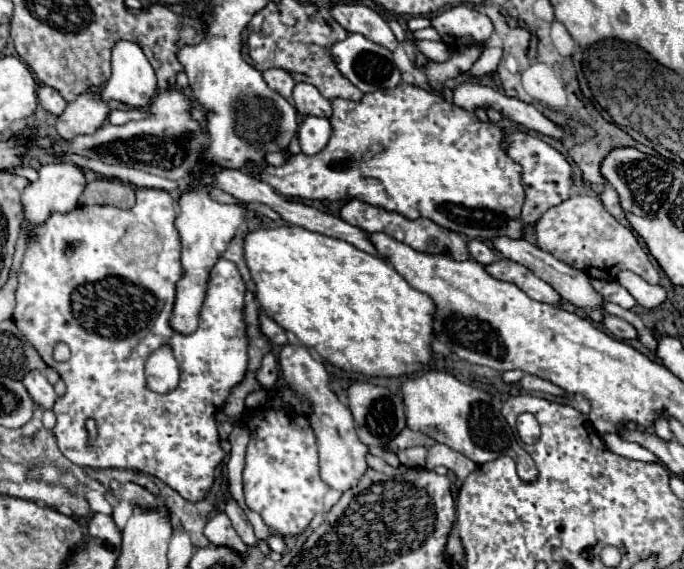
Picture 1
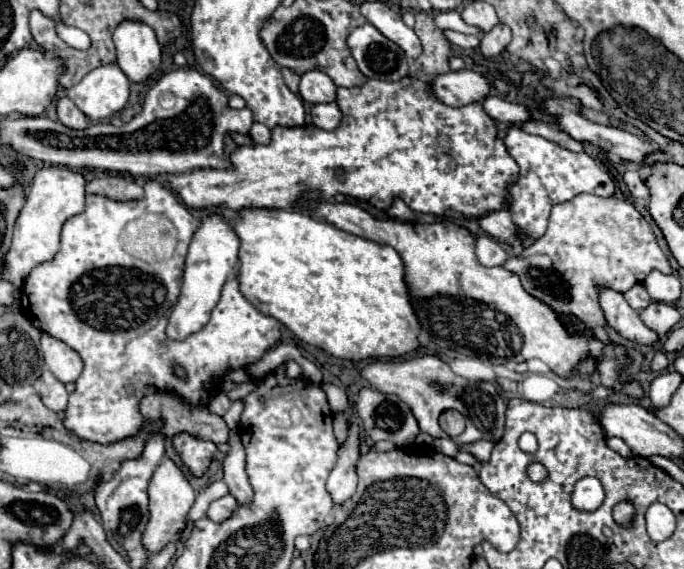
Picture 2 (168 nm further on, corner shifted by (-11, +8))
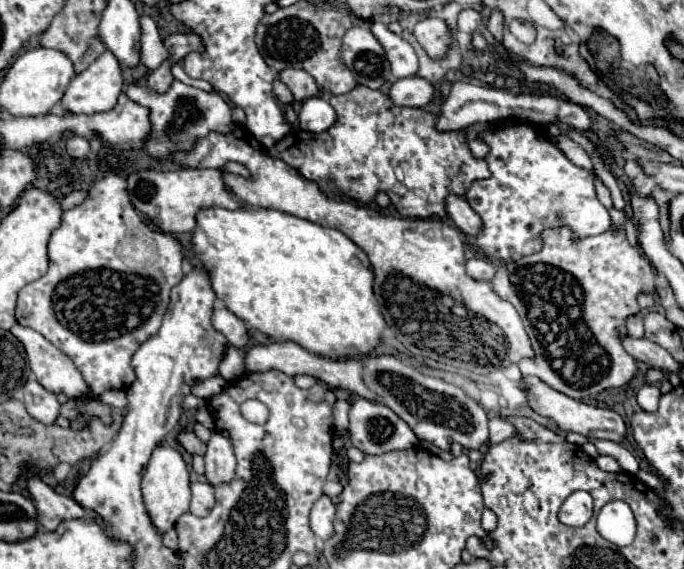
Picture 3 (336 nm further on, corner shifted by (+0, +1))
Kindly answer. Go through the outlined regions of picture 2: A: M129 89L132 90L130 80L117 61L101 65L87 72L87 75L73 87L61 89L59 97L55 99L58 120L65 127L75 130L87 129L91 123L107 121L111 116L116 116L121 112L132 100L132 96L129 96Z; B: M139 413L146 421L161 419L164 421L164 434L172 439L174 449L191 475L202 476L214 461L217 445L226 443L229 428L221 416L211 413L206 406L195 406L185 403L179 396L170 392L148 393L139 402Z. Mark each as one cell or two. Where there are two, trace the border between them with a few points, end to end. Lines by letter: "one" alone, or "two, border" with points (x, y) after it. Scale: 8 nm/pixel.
A: two, border (60, 95), (66, 96), (91, 122)
B: two, border (171, 438), (177, 434), (188, 433), (199, 439), (209, 440), (217, 444)

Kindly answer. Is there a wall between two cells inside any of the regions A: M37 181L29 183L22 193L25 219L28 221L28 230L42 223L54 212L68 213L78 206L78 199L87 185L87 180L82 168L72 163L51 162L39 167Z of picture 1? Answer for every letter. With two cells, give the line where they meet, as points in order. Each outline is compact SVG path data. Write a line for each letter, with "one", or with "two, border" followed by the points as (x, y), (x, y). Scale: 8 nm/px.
A: one

